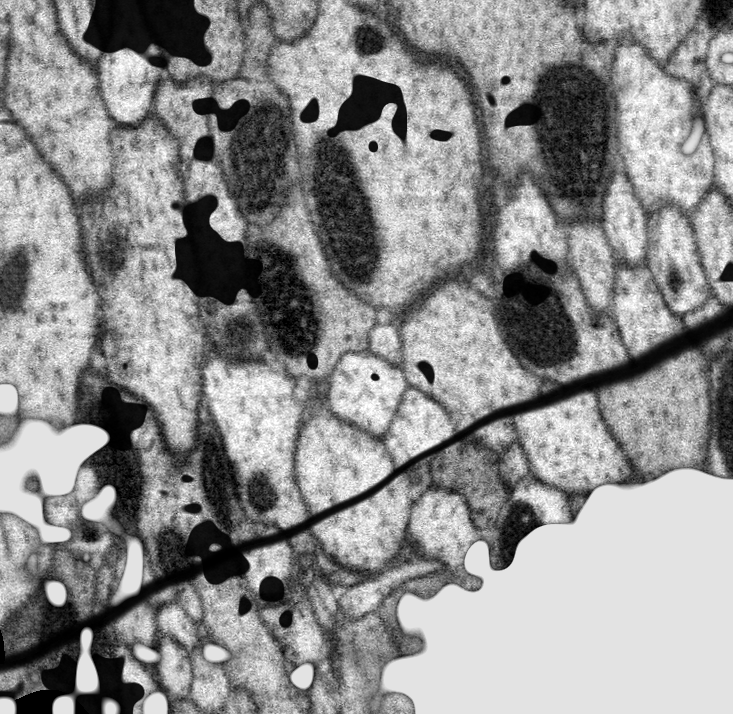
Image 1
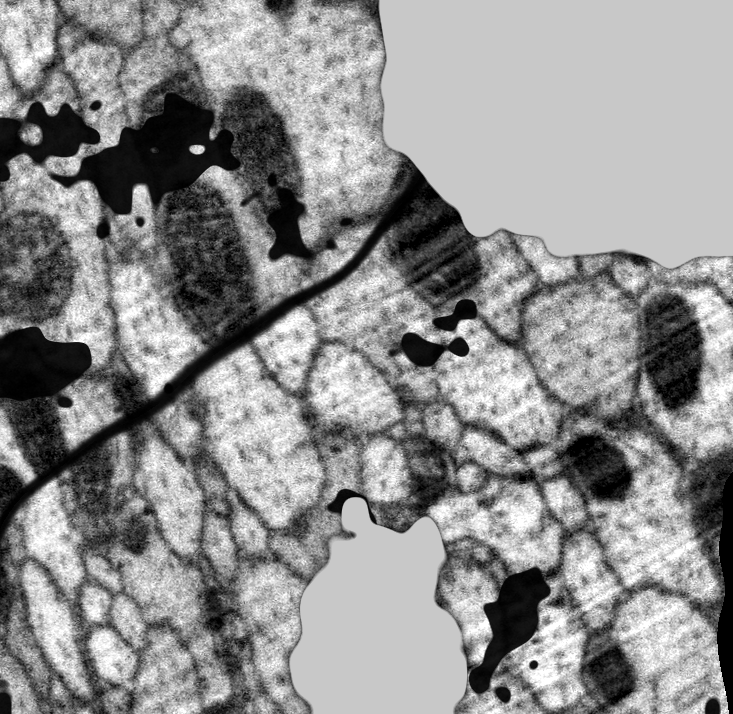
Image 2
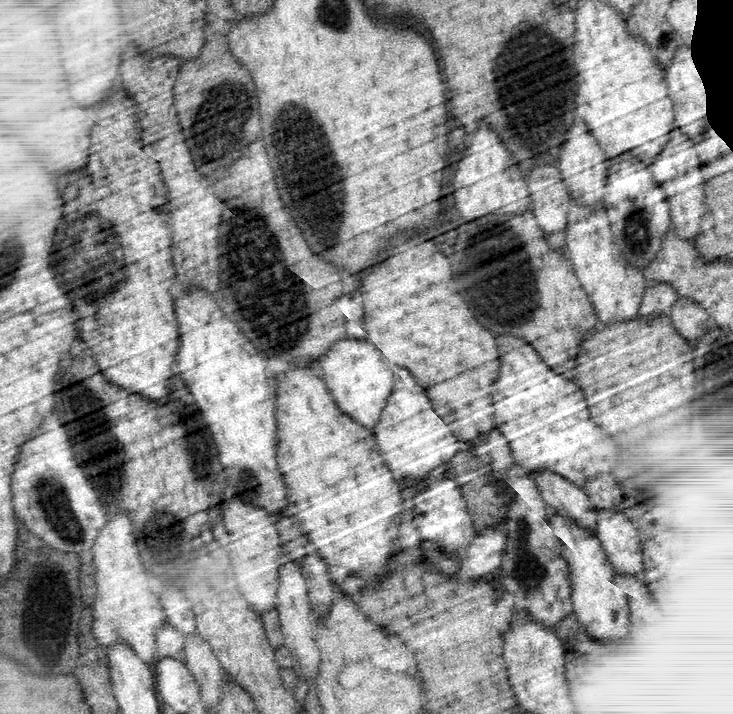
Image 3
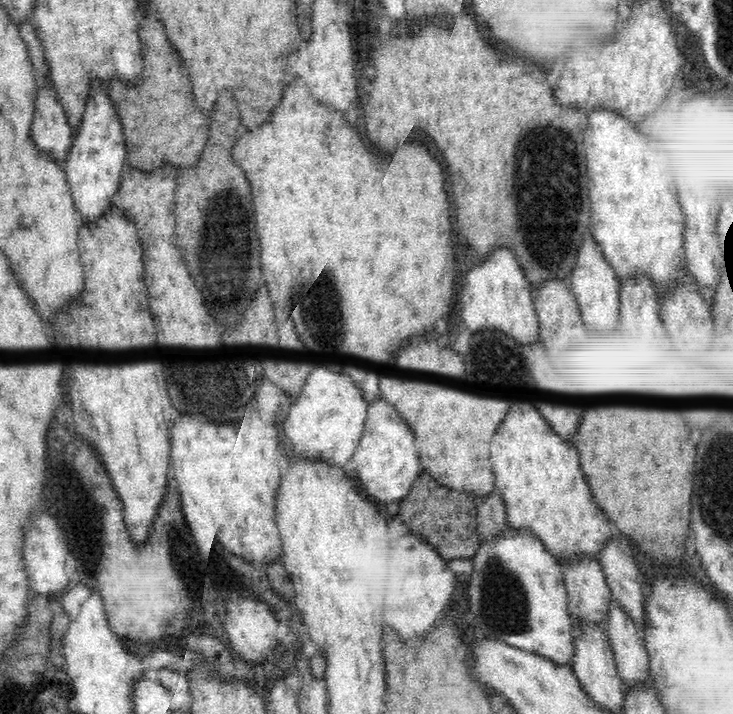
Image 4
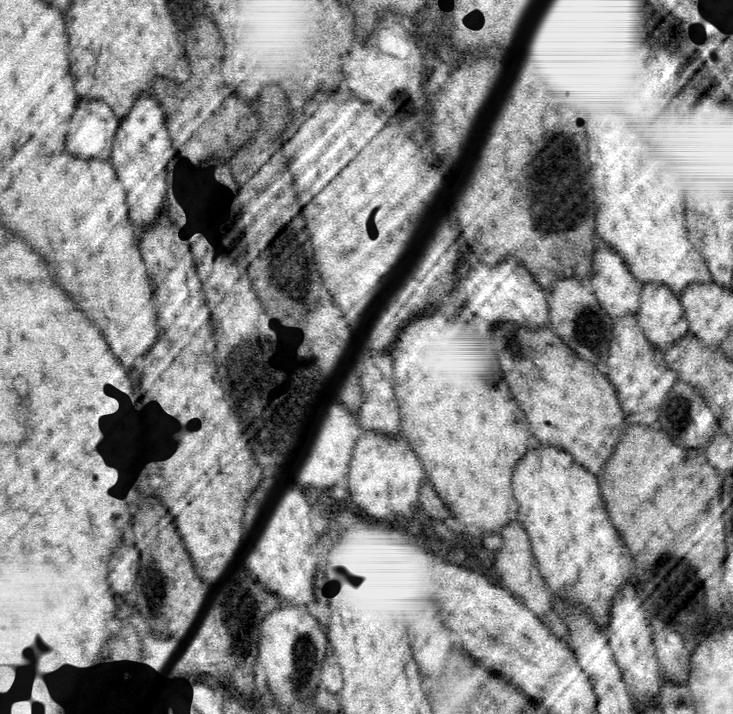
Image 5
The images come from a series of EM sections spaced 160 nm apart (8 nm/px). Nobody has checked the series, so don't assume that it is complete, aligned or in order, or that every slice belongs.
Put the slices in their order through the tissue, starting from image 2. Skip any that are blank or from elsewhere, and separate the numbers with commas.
2, 3, 1, 4, 5

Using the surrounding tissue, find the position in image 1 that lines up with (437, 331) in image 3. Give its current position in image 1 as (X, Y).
(470, 345)

